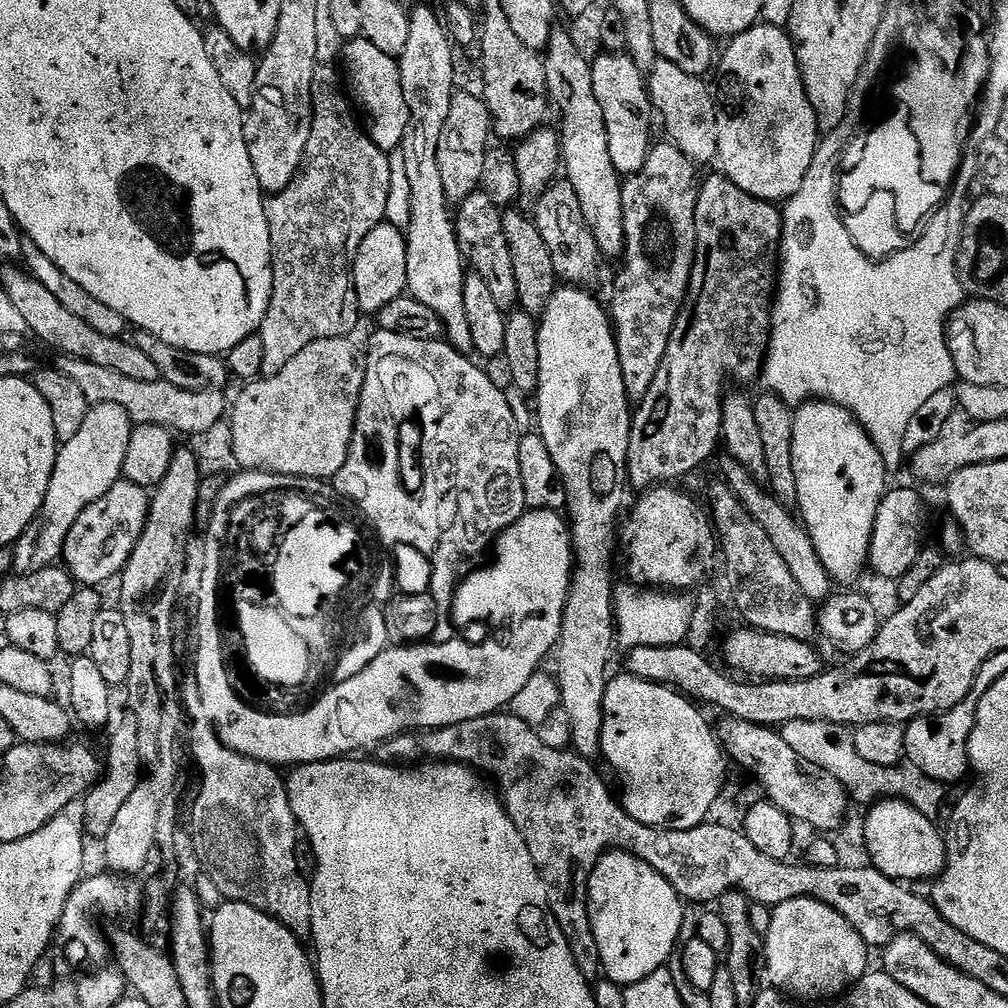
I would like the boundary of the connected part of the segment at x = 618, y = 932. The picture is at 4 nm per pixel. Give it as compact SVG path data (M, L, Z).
M605 852L588 879L588 917L594 930L594 942L598 942L603 975L627 986L665 967L682 940L684 907L685 901L658 870L630 852Z

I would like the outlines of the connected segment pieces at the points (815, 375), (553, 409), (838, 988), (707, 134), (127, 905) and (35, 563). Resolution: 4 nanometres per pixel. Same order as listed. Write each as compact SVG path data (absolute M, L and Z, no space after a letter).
M884 17L880 20L879 30L872 41L872 48L867 52L867 58L863 60L859 68L858 77L855 78L854 86L848 92L848 102L844 114L841 116L840 122L835 125L817 145L816 154L811 160L810 170L806 172L806 176L802 180L802 186L794 195L789 196L782 208L782 223L780 226L780 246L778 249L778 283L774 288L774 303L772 306L772 333L768 335L768 352L764 358L762 367L762 381L769 393L773 396L779 396L785 404L789 406L799 406L807 404L809 400L828 400L832 404L842 406L846 410L850 410L850 414L854 414L854 418L860 423L868 437L874 442L874 446L878 450L878 454L882 454L884 459L885 469L889 473L896 472L900 468L900 459L906 456L903 448L903 434L906 431L910 418L917 411L918 406L926 401L930 395L935 394L944 389L951 389L954 381L957 379L956 367L952 361L952 355L948 349L948 337L946 335L946 325L949 316L965 303L966 293L960 285L960 279L956 277L956 257L959 254L961 246L962 232L964 230L964 215L965 207L968 202L968 188L974 184L976 177L975 161L963 161L957 169L957 175L953 183L953 192L949 195L947 202L938 208L932 216L929 217L924 234L911 246L905 246L900 251L893 253L890 256L885 256L884 259L869 259L854 242L850 231L847 230L845 221L842 219L842 209L838 203L837 193L827 184L824 179L827 178L827 170L830 163L833 162L834 156L845 146L846 137L848 137L859 124L862 116L862 108L865 106L866 96L873 88L874 84L879 80L882 70L887 66L890 60L890 18Z
M560 286L550 298L538 323L538 386L534 393L536 416L540 419L538 434L544 439L546 450L566 490L566 516L570 521L574 557L572 585L568 587L562 630L554 649L554 675L560 687L560 707L566 710L570 722L575 751L592 758L597 755L600 746L600 731L604 721L604 671L608 668L608 651L612 644L614 648L612 551L618 548L616 515L620 512L626 489L622 477L628 467L633 409L630 404L628 408L630 397L622 378L622 362L618 362L614 325L605 305L603 308L583 287Z
M800 896L790 902L782 902L771 909L772 921L769 930L762 936L762 968L768 971L768 980L775 991L788 996L801 996L804 1000L836 998L848 991L857 980L861 980L869 971L869 945L864 939L830 906L809 896Z
M657 59L646 72L648 98L651 107L660 115L664 128L668 131L667 139L686 154L686 158L697 166L703 166L717 159L716 155L716 102L711 87L694 74L686 74L674 66L674 62Z
M103 874L104 876L92 876L89 875L87 878L81 879L80 883L77 884L74 891L70 894L70 898L66 902L64 907L64 913L60 919L60 927L57 928L56 934L54 937L55 943L58 945L60 943L60 948L64 951L64 960L72 968L80 968L84 963L89 960L92 963L92 966L100 966L105 963L104 960L109 959L110 956L110 944L106 939L106 936L103 936L100 933L100 928L98 925L92 921L92 915L95 912L101 912L104 916L116 916L119 912L132 912L141 907L142 904L142 888L139 888L138 885L132 884L136 882L129 882L127 879L121 878L116 874Z
M93 404L88 409L82 426L74 438L63 441L56 453L54 474L46 490L46 498L38 514L26 526L26 530L12 545L12 572L17 576L34 574L34 570L46 570L53 567L64 555L64 542L70 532L70 526L78 514L116 481L121 479L126 462L126 446L130 446L130 434L134 425L132 420L117 404Z

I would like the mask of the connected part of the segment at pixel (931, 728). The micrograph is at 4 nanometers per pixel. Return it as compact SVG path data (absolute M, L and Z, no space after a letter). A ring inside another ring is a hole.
M969 698L956 704L943 714L917 716L907 721L904 728L904 756L917 769L919 775L936 781L941 786L949 786L955 780L965 779L969 771L968 735L976 723L976 700Z

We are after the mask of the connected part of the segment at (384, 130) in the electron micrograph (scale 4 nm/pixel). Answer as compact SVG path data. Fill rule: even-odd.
M349 40L342 48L342 72L346 77L346 88L351 99L357 105L360 103L369 116L368 124L366 120L368 135L372 137L378 150L395 153L403 145L408 129L408 107L406 94L402 90L402 74L397 57L382 54L382 50L378 50L378 46L374 46L374 42L369 40Z

